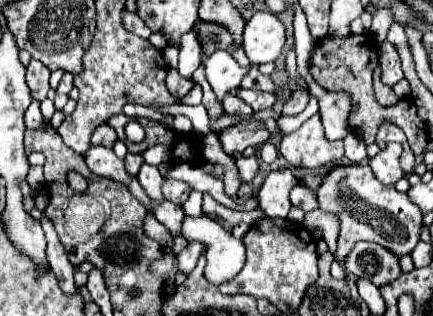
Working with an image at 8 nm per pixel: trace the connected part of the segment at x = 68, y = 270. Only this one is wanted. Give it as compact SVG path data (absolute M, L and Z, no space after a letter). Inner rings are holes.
M41 216L41 226L45 230L45 236L47 236L47 262L51 266L51 270L59 276L59 286L65 290L65 292L75 292L75 284L73 284L73 274L75 274L75 266L69 262L67 258L67 252L65 252L65 246L59 242L59 236L57 236L57 230L53 226L53 222L45 216Z

